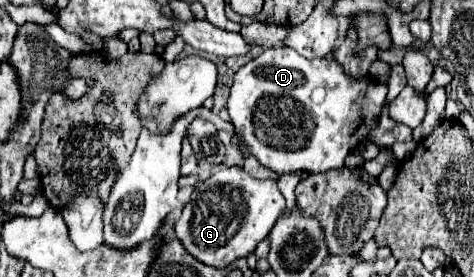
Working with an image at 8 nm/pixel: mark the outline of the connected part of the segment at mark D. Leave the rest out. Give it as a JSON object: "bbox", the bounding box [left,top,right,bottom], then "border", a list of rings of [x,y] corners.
{"bbox":[227,48,387,174],"border":[[[269,48],[249,64],[239,68],[239,72],[233,78],[227,108],[235,132],[239,136],[243,158],[251,154],[259,160],[259,164],[263,164],[269,170],[317,174],[317,172],[343,168],[347,154],[367,138],[373,126],[377,126],[385,96],[387,96],[387,86],[367,78],[365,80],[347,78],[343,74],[343,68],[329,58],[307,60],[291,48]]]}

